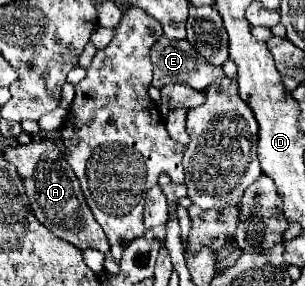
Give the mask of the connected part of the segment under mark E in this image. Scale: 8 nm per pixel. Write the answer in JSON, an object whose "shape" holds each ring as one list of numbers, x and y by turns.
{"shape":[[165,35,151,49,153,85,163,87,167,83,185,83,203,91,207,85,223,77,221,67,209,65,189,41,173,41]]}

